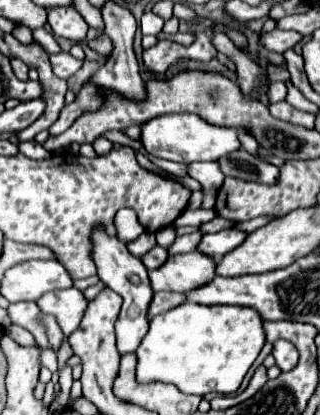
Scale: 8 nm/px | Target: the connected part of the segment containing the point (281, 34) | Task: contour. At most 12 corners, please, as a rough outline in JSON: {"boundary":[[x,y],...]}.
{"boundary":[[273,29],[261,33],[261,45],[269,51],[293,49],[303,35]]}

